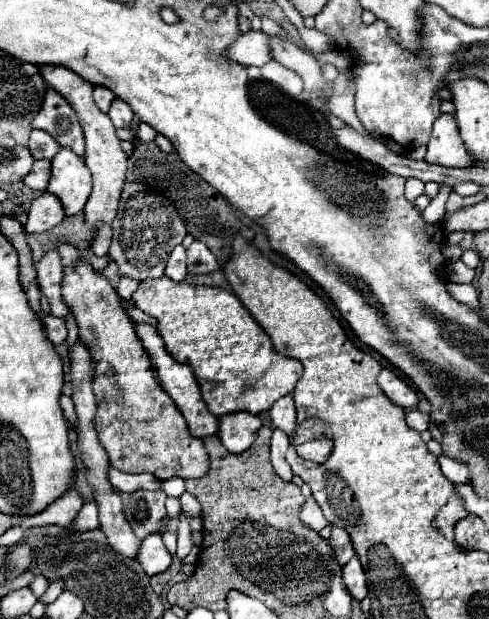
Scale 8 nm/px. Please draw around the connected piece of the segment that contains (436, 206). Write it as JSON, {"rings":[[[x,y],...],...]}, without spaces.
{"rings":[[[441,185],[439,195],[433,197],[433,201],[429,203],[429,207],[427,207],[425,213],[423,213],[423,217],[425,217],[427,223],[441,223],[441,221],[443,221],[443,215],[445,215],[445,203],[447,203],[449,193],[451,193],[451,187]]]}

